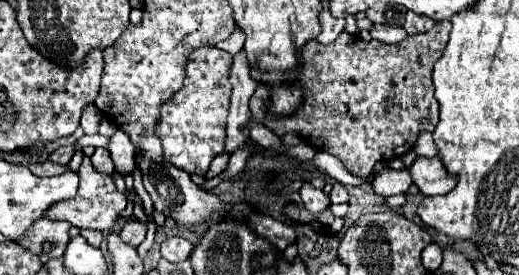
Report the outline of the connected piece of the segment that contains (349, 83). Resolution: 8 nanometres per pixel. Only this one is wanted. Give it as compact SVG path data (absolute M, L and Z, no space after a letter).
M441 21L427 33L411 35L397 45L363 41L343 31L331 45L309 41L303 47L303 73L299 83L305 89L303 105L285 117L267 115L269 87L259 85L251 97L251 115L265 123L275 135L299 133L309 145L343 161L347 171L369 177L377 161L391 161L417 143L421 131L433 131L439 121L439 105L433 95L433 65L441 57L451 33L451 23Z

